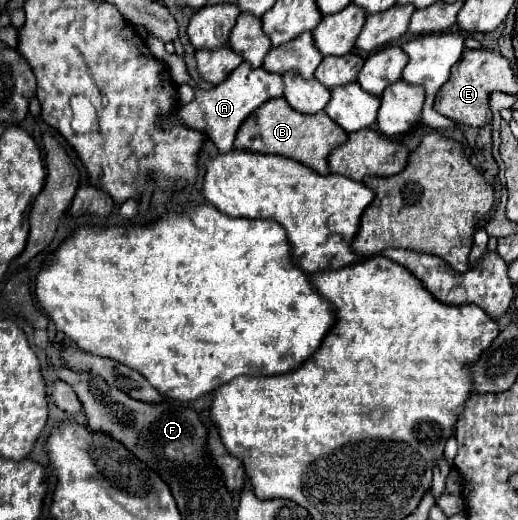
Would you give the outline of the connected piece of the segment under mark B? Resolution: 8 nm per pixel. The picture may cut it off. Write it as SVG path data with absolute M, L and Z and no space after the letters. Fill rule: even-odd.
M283 98L267 100L263 106L259 106L239 128L235 138L235 148L251 150L251 152L263 152L263 154L279 154L291 160L297 160L317 174L329 174L327 156L333 148L343 144L347 140L347 132L339 128L325 112L319 112L315 116L301 116L295 112Z

